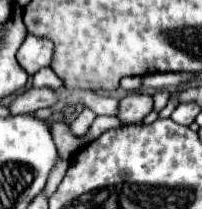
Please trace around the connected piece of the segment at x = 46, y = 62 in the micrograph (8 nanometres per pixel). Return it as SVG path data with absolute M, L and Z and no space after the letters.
M27 34L25 42L17 52L17 62L21 64L21 68L29 76L35 76L41 68L51 66L51 60L53 60L53 42L49 42L47 38Z

